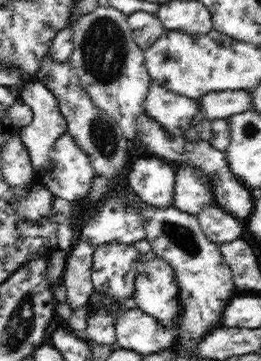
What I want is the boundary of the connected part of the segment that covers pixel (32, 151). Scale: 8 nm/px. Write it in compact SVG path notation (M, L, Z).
M33 79L20 90L20 100L26 103L33 112L32 122L16 130L22 144L26 147L31 158L33 170L39 173L48 166L50 151L55 140L67 131L67 122L60 114L57 98L38 80Z

